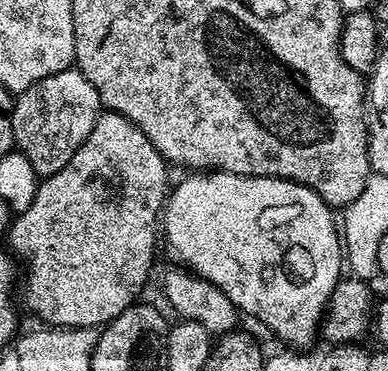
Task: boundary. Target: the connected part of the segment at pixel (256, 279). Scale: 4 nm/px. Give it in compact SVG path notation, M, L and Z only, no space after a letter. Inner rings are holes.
M207 171L187 175L190 176L175 191L173 188L169 192L164 203L164 243L166 239L166 247L174 258L173 262L193 271L212 285L216 285L243 316L251 315L252 318L259 319L276 338L288 343L286 345L294 349L308 349L304 347L312 346L314 338L319 338L320 328L324 322L324 312L330 305L330 295L334 292L334 286L338 284L338 280L344 275L343 240L340 238L339 224L337 222L334 224L335 212L315 191L299 183L293 183L290 179L267 179L252 175L237 175L227 171Z

